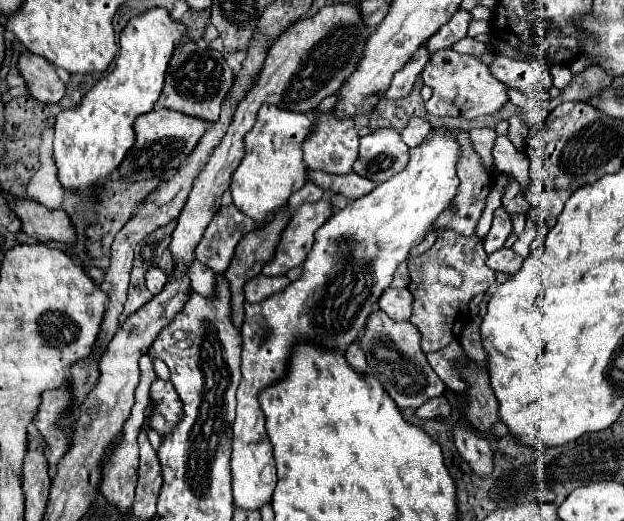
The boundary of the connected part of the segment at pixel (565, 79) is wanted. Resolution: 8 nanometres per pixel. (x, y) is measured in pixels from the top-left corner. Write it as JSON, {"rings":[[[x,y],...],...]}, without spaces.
{"rings":[[[556,64],[556,66],[552,66],[552,80],[554,80],[554,86],[556,86],[556,88],[562,90],[572,78],[573,76],[570,74],[570,70],[568,70],[566,64]]]}

